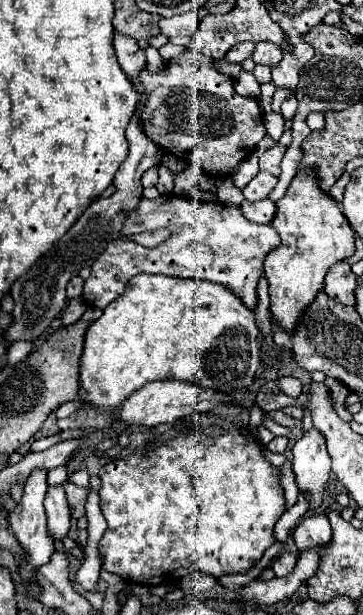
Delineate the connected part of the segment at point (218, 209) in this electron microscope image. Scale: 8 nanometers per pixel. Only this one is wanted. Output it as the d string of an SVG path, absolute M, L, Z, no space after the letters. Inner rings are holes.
M159 195L157 199L141 199L139 207L135 211L131 211L129 219L125 221L125 225L121 229L121 237L117 241L113 241L95 259L95 263L91 267L91 277L85 281L85 287L83 287L83 299L89 307L105 309L111 301L115 301L117 297L123 295L125 285L133 275L161 273L161 275L169 275L169 277L195 277L195 279L207 279L207 281L223 283L235 295L239 295L241 301L249 309L253 309L257 305L257 291L255 289L257 289L259 277L263 275L265 257L279 243L281 243L281 239L271 225L251 223L241 213L241 207L235 207L235 205L225 205L221 201L203 201L203 199L193 199L193 197L185 197L185 195ZM159 227L169 229L171 237L155 249L141 247L135 241L127 239L127 235L135 235L135 233L143 233L143 231L159 229Z

